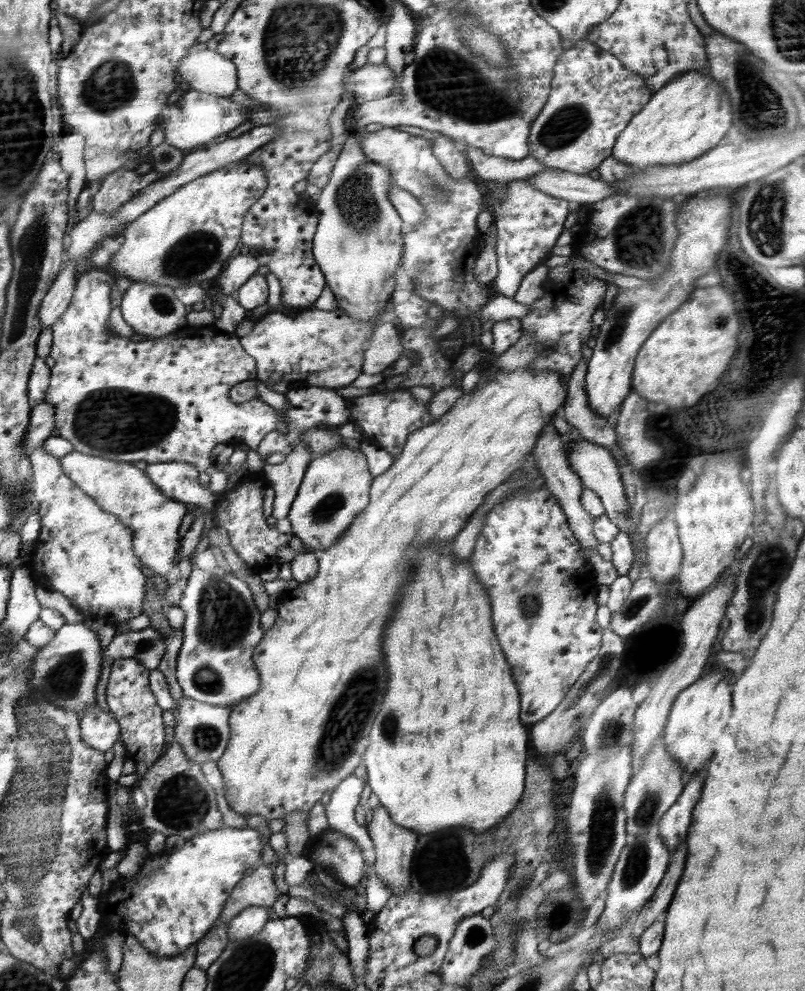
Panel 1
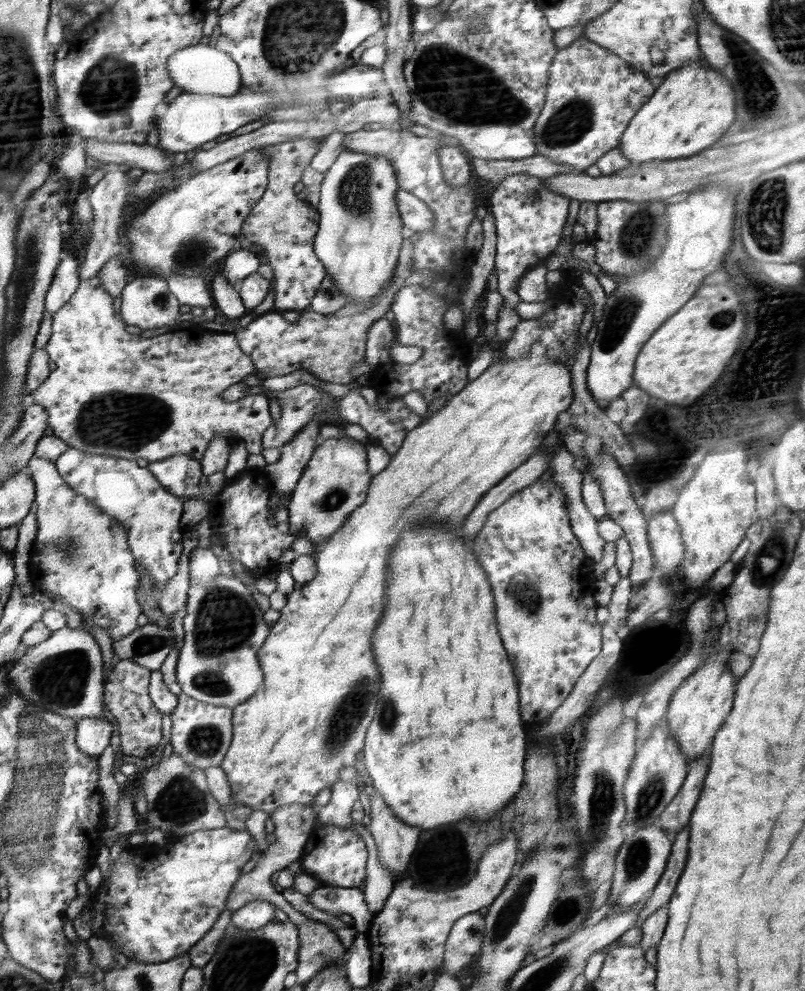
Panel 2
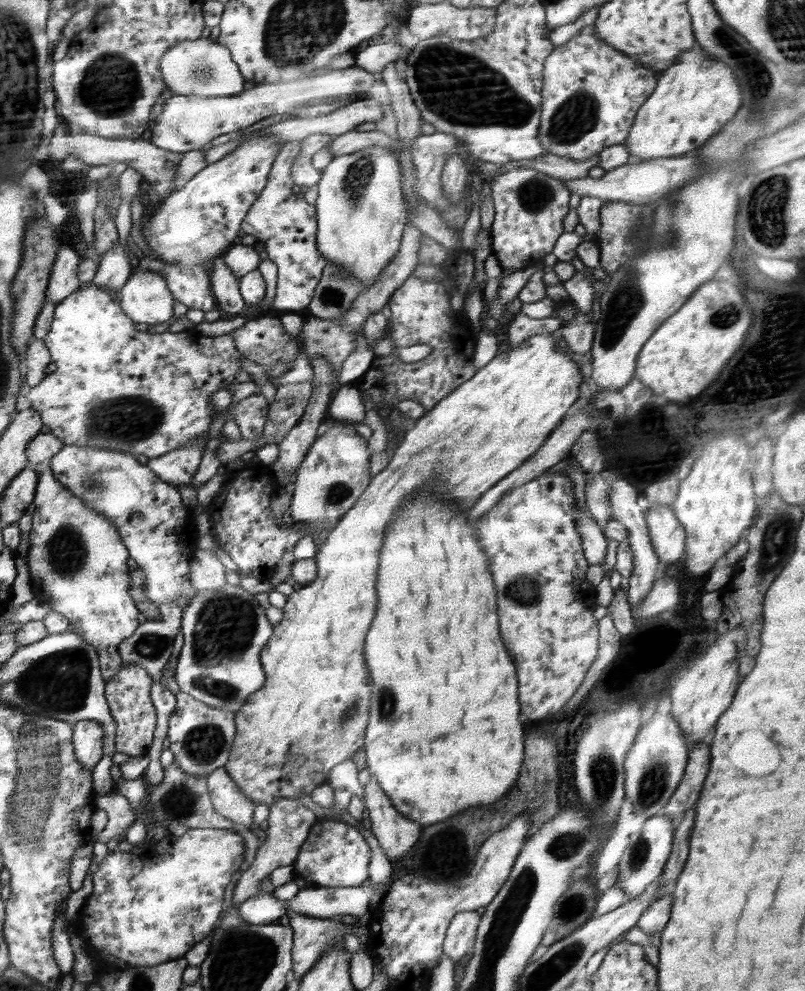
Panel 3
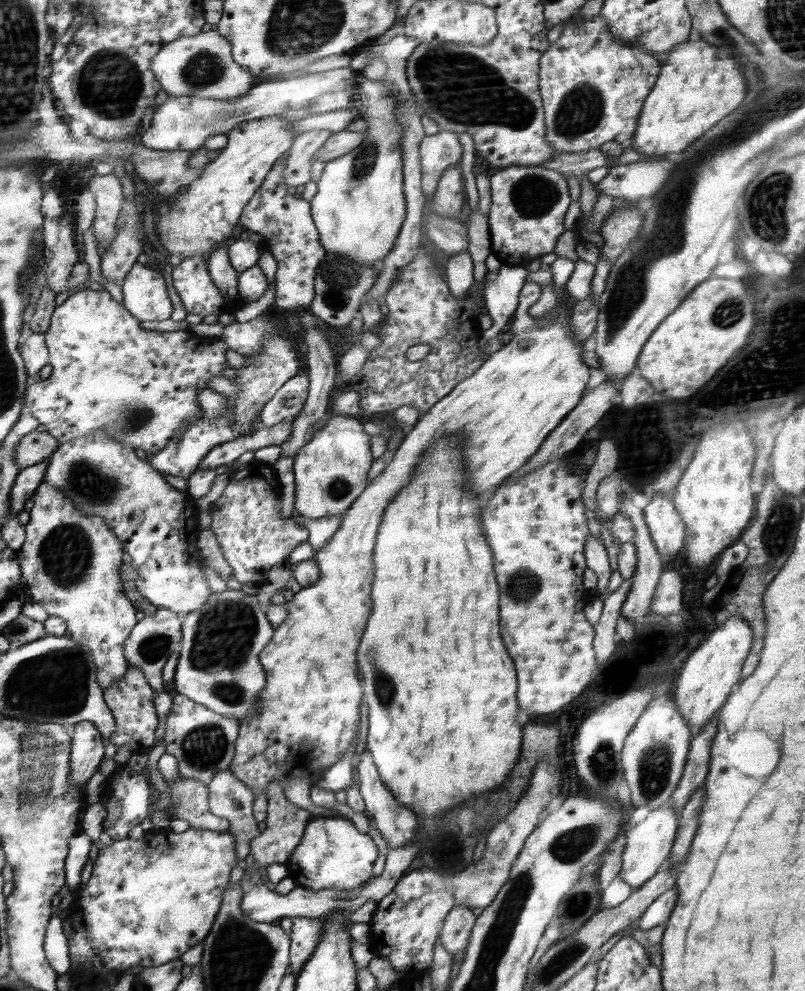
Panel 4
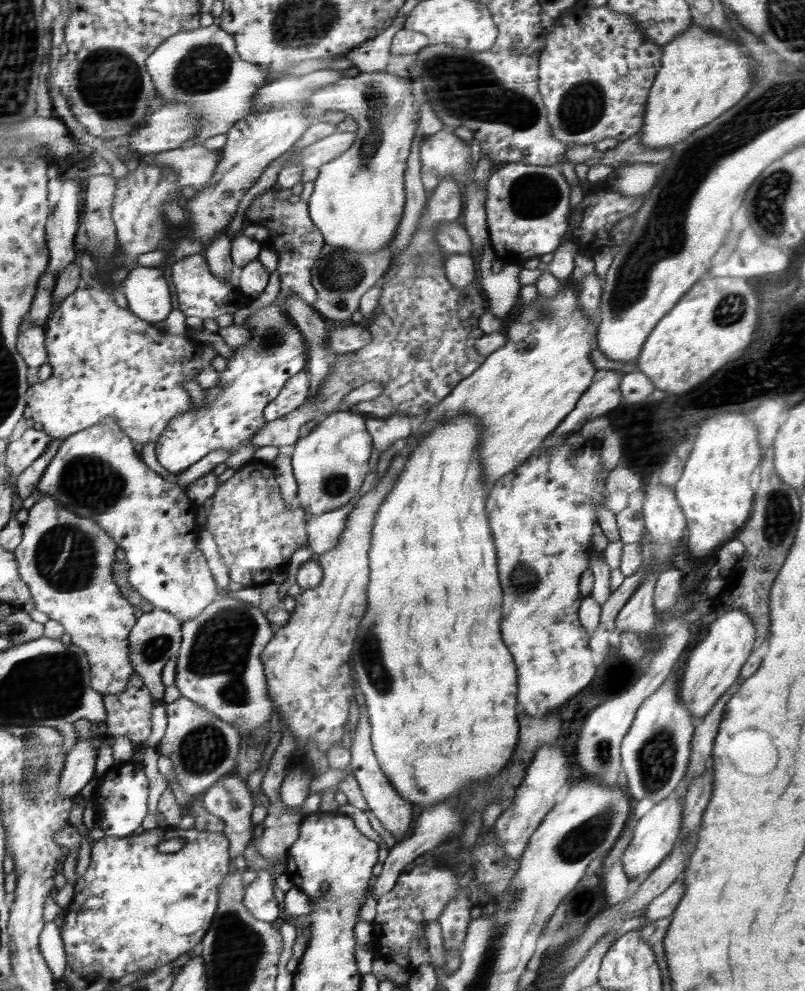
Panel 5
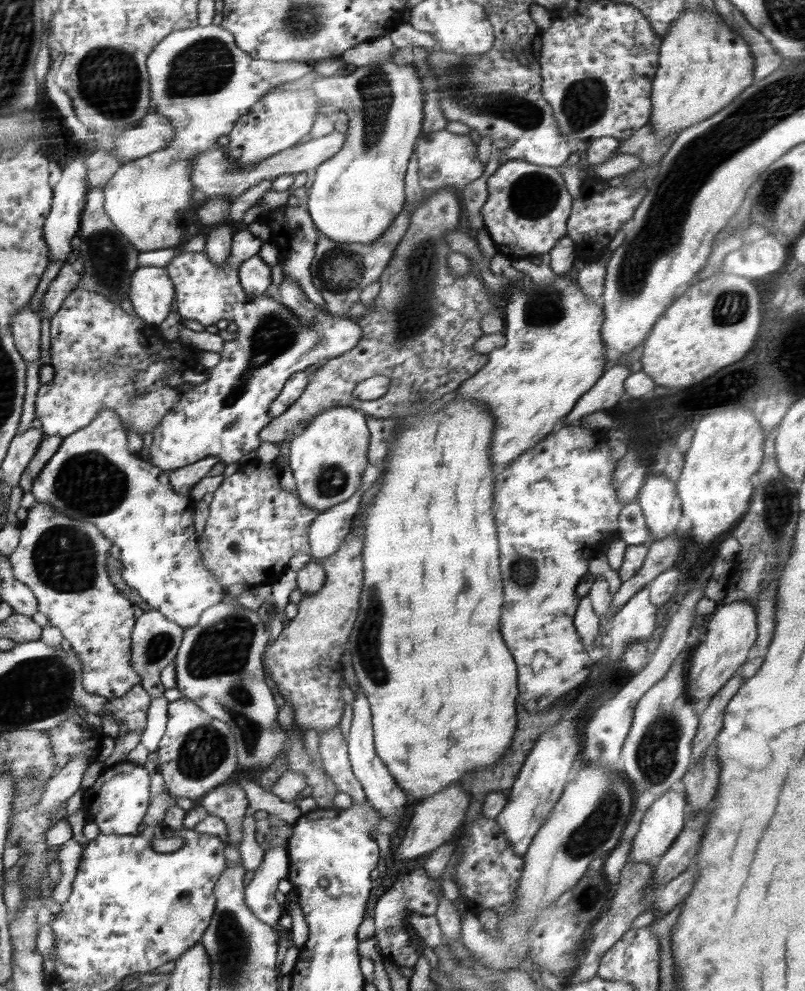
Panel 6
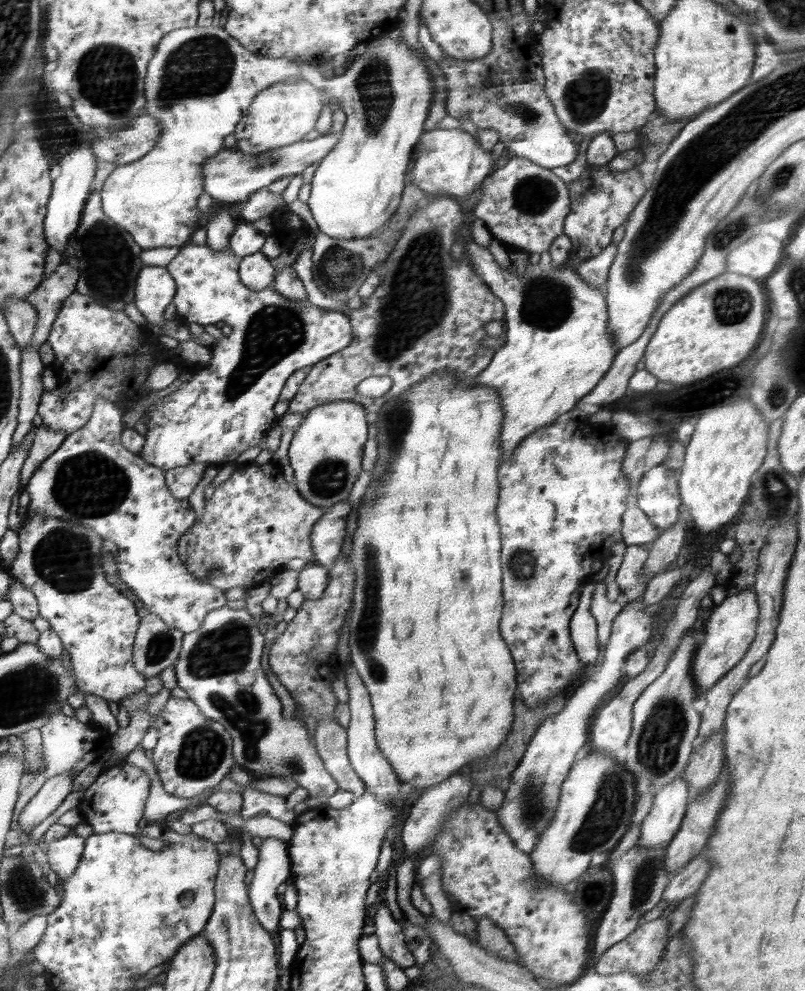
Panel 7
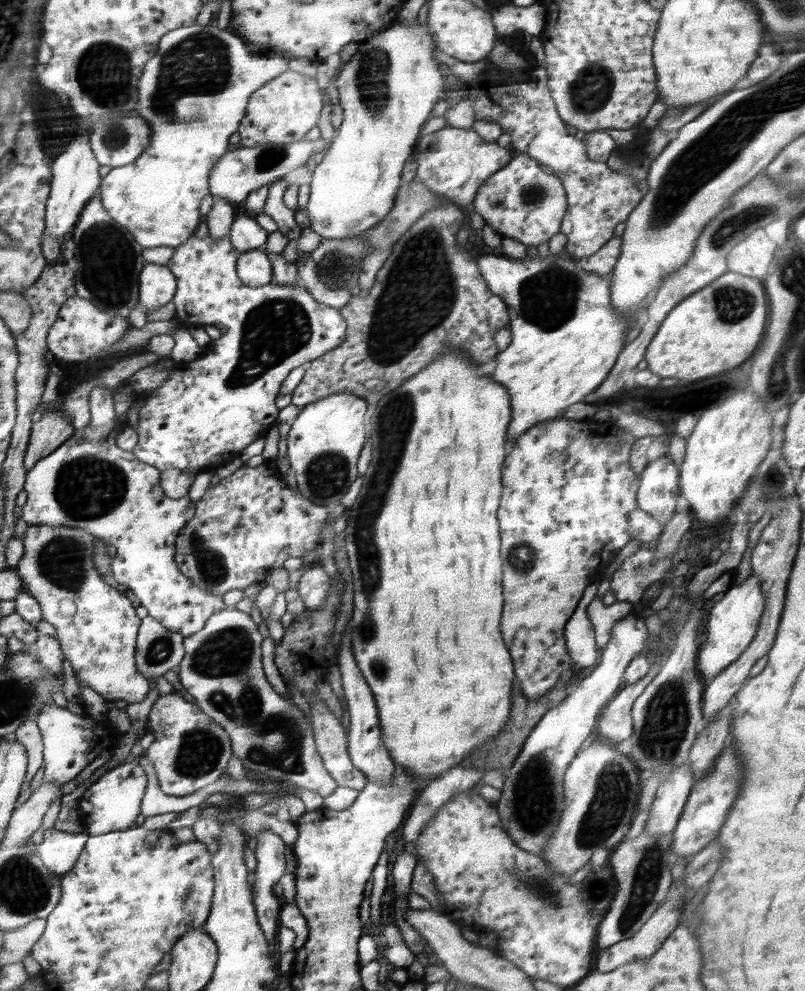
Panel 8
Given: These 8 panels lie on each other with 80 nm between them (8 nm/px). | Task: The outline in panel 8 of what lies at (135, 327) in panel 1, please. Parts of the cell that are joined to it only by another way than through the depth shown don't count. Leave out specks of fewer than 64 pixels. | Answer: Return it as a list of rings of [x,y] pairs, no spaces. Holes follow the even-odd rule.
[[[145,263],[139,276],[139,304],[146,311],[168,304],[176,290],[177,275],[166,265]]]

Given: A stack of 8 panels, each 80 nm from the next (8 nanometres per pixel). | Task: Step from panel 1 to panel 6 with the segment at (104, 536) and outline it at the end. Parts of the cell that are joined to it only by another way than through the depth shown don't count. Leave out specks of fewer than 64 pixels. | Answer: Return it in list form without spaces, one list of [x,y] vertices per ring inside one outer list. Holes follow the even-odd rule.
[[[35,503],[28,509],[25,521],[19,525],[18,547],[8,556],[15,577],[31,588],[38,601],[37,610],[48,615],[49,622],[61,630],[63,638],[79,654],[83,664],[82,682],[86,690],[108,699],[124,697],[133,686],[141,684],[142,678],[132,661],[132,632],[137,622],[134,606],[116,590],[106,570],[112,543],[100,534],[94,523],[72,520],[48,503]]]

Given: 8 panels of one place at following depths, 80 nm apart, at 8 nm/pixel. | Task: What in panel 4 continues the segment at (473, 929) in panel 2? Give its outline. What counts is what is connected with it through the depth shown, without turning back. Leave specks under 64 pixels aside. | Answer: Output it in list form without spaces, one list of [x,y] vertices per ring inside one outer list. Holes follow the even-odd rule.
[[[462,906],[454,907],[446,919],[444,919],[443,929],[440,934],[442,947],[451,955],[464,951],[470,939],[470,933],[476,916],[472,909]]]

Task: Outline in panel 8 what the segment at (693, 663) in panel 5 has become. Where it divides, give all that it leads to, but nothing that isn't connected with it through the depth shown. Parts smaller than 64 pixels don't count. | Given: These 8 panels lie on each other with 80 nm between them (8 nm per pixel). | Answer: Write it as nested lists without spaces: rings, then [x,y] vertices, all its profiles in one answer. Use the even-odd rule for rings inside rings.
[[[754,573],[742,584],[732,585],[725,592],[724,597],[714,604],[708,616],[706,644],[702,646],[697,666],[698,670],[702,672],[702,678],[708,682],[713,680],[716,675],[722,673],[727,666],[732,665],[749,648],[758,628],[760,628],[764,610],[764,591],[761,589],[760,579]]]

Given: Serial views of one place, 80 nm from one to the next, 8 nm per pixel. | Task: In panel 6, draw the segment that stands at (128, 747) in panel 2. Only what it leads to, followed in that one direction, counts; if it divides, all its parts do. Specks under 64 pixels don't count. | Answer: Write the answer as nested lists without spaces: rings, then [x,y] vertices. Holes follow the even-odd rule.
[[[141,684],[133,686],[124,697],[111,698],[105,704],[105,712],[114,716],[116,724],[126,724],[128,730],[141,730],[146,728],[146,712],[150,706],[152,696]]]

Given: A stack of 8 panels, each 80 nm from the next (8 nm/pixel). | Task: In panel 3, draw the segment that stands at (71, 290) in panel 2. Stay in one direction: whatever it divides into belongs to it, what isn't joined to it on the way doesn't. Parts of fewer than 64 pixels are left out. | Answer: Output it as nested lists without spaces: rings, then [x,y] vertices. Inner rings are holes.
[[[60,244],[49,276],[45,298],[54,304],[70,296],[80,286],[77,277],[77,266],[80,256],[68,245]]]

